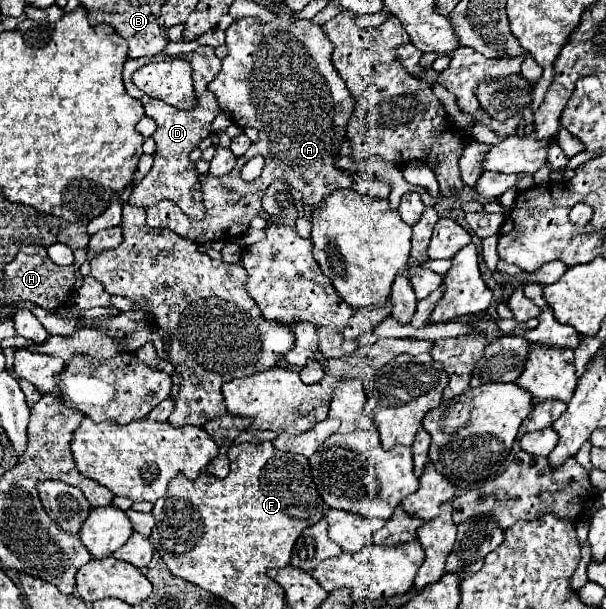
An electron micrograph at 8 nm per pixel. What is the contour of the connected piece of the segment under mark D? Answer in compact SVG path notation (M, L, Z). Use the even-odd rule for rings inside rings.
M199 46L197 50L185 54L183 58L189 61L191 68L193 68L193 88L195 88L195 96L197 96L197 106L191 108L191 110L181 110L181 108L175 108L175 106L167 106L165 102L159 102L159 100L155 100L151 96L143 94L137 86L133 86L131 76L133 76L133 72L137 68L141 68L143 64L168 60L168 57L158 54L150 57L129 58L125 62L125 66L123 66L123 84L125 84L125 90L129 92L129 96L139 98L143 102L145 114L151 116L151 118L155 118L155 122L157 122L157 130L153 134L153 140L157 144L157 150L153 154L153 158L155 158L153 168L149 170L149 174L141 182L135 184L135 188L133 188L131 196L129 196L129 204L151 206L151 204L155 204L159 200L169 198L169 200L177 202L177 206L183 210L185 216L189 216L191 220L199 222L199 220L205 218L205 206L203 206L199 172L197 172L195 164L189 160L189 152L193 148L197 148L197 144L211 134L211 122L221 112L215 94L209 92L209 88L207 88L207 84L215 78L215 72L219 72L221 60L215 56L215 52L213 52L211 46Z

